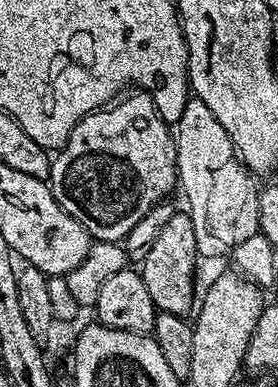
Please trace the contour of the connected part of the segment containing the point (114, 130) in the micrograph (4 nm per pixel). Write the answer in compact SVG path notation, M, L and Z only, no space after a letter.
M145 92L127 93L113 104L84 115L72 128L66 145L53 155L48 185L60 208L77 220L91 236L100 242L121 243L153 206L169 199L179 185L177 144L171 127L159 116L154 99Z

